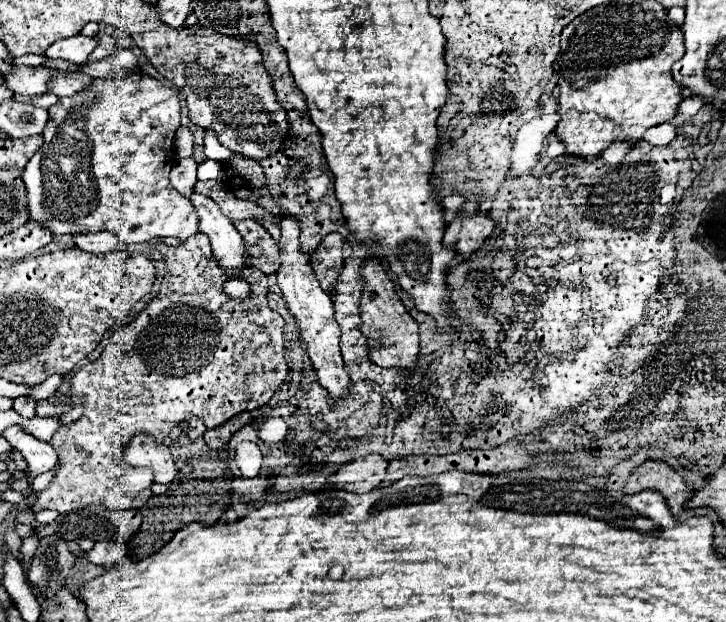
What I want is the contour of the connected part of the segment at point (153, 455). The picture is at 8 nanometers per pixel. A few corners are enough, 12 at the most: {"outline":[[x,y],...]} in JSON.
{"outline":[[136,433],[124,457],[132,467],[150,467],[156,483],[178,473],[170,449]]}

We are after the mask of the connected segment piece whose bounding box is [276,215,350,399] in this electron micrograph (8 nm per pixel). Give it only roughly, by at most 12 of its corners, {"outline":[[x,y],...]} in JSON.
{"outline":[[296,217],[280,219],[276,275],[318,381],[348,393],[332,299],[300,249]]}

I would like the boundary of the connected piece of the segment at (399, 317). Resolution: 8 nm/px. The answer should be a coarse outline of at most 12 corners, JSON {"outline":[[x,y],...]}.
{"outline":[[374,255],[360,267],[370,361],[412,371],[418,323]]}

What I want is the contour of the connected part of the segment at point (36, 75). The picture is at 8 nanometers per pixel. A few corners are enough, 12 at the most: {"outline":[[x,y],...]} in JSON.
{"outline":[[14,67],[4,87],[20,95],[48,93],[48,67]]}

